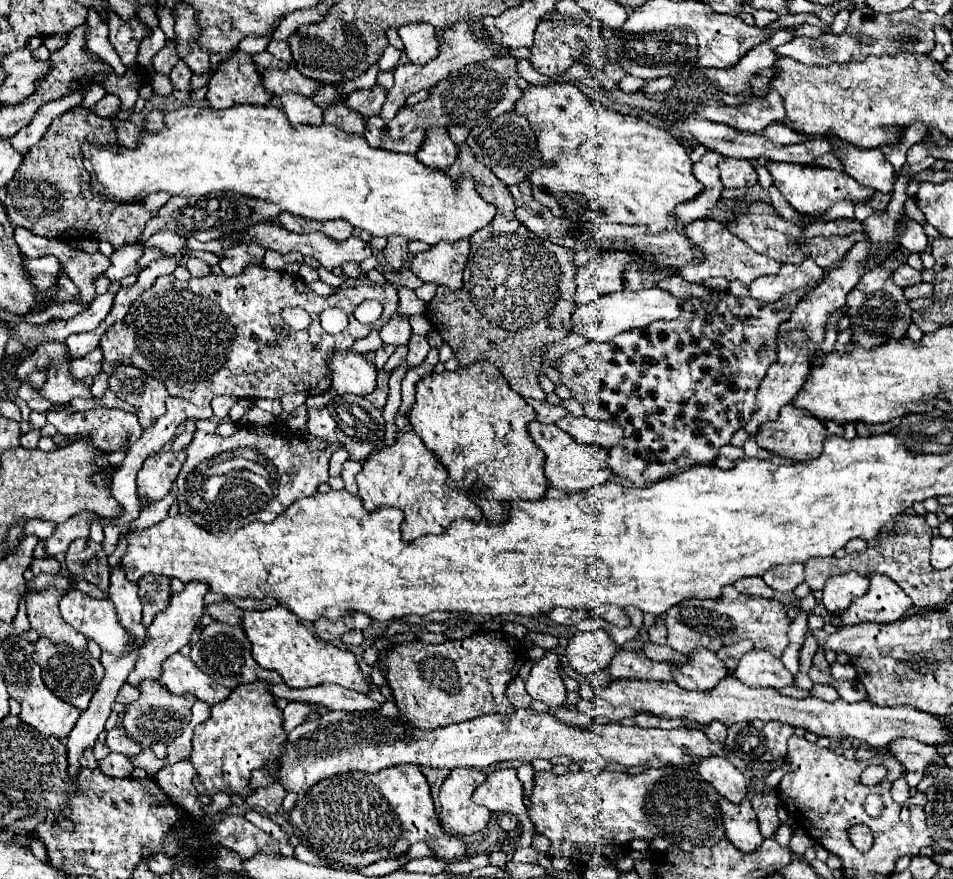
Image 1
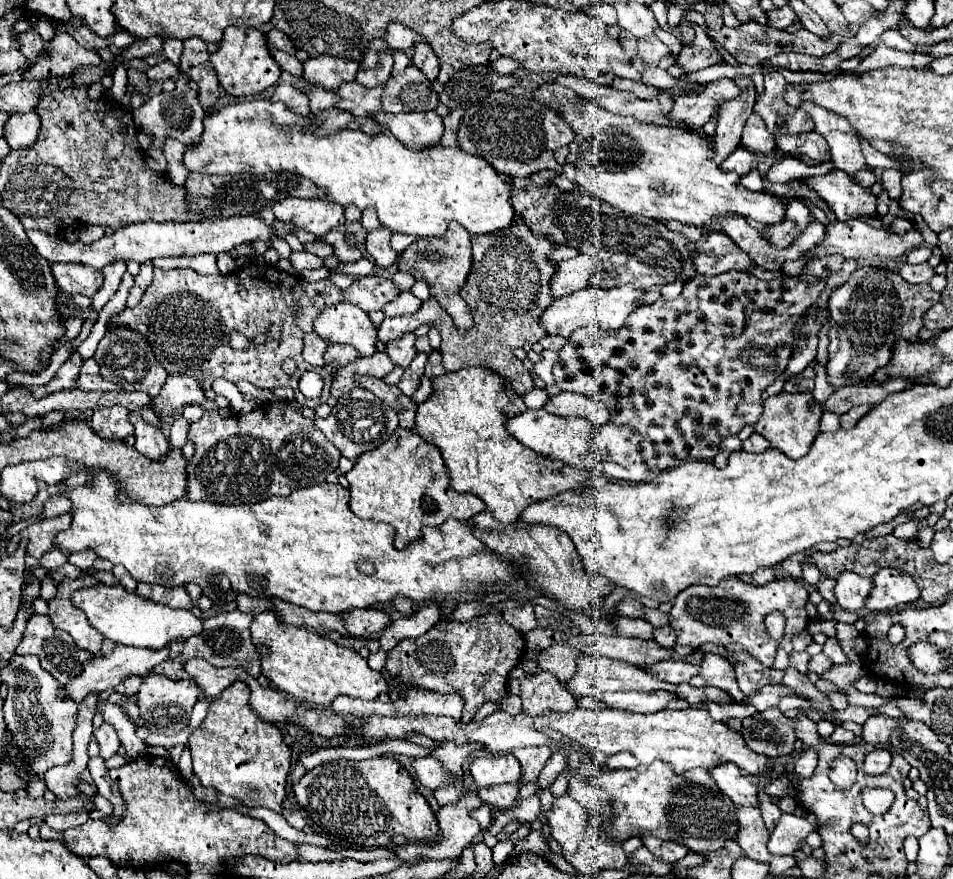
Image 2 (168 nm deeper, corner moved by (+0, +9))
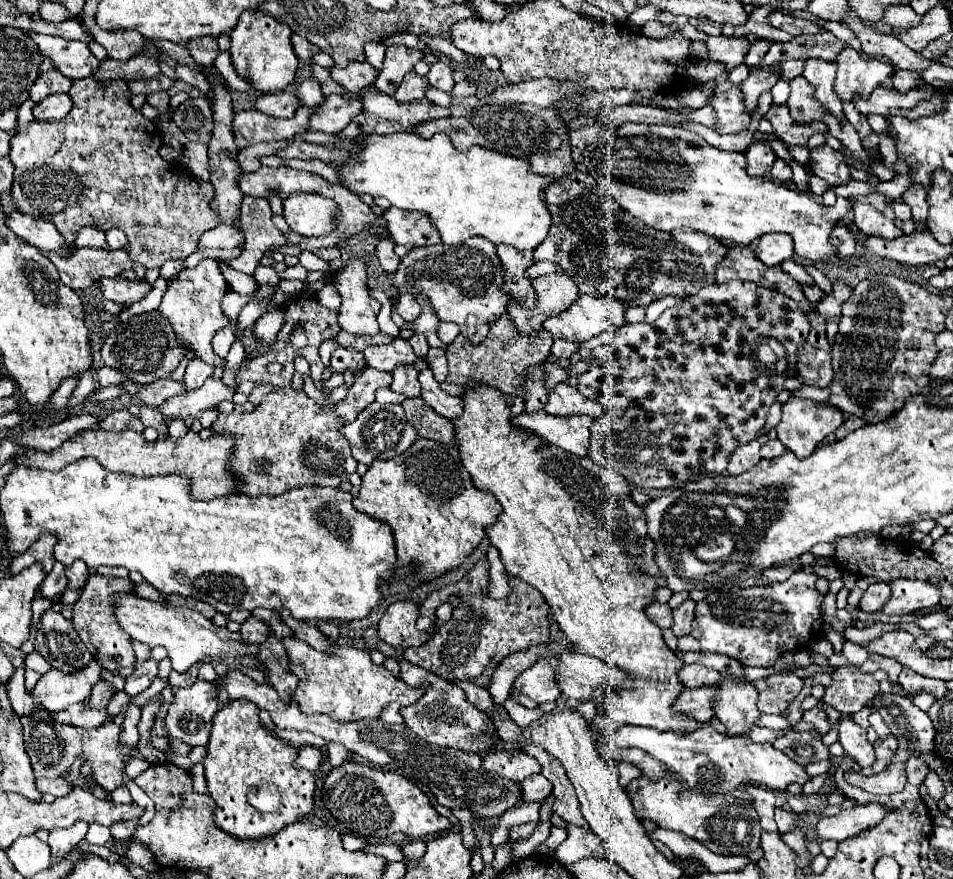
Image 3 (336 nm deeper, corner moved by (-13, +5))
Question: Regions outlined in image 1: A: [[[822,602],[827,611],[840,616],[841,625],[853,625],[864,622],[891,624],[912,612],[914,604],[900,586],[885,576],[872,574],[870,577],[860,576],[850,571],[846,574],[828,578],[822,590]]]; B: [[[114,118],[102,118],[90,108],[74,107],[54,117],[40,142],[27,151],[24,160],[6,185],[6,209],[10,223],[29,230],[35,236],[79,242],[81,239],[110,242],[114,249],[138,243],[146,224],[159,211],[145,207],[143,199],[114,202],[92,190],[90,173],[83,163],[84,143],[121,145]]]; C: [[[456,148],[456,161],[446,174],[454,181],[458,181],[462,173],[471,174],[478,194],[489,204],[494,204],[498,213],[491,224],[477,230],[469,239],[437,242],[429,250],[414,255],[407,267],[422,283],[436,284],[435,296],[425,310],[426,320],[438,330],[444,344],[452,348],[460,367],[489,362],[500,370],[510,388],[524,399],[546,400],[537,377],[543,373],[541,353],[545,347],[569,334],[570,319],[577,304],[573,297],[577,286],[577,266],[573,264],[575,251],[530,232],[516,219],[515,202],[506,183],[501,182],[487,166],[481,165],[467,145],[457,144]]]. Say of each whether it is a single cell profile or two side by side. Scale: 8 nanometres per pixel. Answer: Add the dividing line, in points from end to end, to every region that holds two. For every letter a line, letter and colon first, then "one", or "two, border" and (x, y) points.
A: two, border (869, 577), (868, 589), (839, 615)
B: one
C: two, border (469, 239), (470, 249), (462, 272), (461, 287), (452, 290), (445, 285), (437, 286)

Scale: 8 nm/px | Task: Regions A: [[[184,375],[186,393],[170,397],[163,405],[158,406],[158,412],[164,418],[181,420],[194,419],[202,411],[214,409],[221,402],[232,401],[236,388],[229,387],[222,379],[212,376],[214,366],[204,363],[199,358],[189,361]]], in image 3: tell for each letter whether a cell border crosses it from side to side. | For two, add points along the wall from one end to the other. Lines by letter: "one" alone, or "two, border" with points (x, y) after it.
A: two, border (211, 376), (197, 388), (186, 392)

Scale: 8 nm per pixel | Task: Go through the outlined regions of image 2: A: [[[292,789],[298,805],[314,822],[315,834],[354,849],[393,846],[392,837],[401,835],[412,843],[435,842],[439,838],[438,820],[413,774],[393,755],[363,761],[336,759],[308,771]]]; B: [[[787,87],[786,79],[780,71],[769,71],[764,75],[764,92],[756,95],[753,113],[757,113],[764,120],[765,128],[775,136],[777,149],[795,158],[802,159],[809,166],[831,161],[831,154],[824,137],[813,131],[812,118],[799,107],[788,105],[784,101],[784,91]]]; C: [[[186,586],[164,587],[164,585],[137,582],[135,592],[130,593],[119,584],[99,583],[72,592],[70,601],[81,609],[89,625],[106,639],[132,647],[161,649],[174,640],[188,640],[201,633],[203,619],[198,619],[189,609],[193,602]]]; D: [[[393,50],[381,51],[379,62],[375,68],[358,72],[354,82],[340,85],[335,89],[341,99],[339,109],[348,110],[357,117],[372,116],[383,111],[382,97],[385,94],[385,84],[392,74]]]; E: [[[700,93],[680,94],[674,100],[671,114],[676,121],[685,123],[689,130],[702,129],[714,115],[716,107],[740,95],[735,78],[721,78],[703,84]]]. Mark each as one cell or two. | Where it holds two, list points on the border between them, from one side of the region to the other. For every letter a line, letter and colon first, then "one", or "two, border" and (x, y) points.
A: one
B: two, border (812, 131), (793, 134), (775, 136)
C: two, border (135, 591), (144, 598), (171, 607), (188, 609)
D: two, border (355, 80), (366, 87), (384, 86)
E: one

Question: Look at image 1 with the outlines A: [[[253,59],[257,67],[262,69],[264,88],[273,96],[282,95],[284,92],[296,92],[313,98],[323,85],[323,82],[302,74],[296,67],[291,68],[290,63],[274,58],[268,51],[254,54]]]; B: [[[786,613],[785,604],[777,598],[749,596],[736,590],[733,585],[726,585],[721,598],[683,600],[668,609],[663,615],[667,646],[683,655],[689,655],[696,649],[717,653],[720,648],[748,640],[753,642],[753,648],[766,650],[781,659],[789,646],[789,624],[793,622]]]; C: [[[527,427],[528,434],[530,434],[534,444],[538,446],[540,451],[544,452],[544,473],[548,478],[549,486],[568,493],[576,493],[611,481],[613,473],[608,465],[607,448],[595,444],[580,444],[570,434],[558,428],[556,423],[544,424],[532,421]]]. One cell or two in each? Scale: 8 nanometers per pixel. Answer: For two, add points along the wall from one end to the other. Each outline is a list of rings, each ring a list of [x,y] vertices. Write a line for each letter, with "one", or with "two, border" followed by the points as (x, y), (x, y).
A: two, border (290, 68), (285, 70), (270, 67), (262, 70)
B: one
C: one

